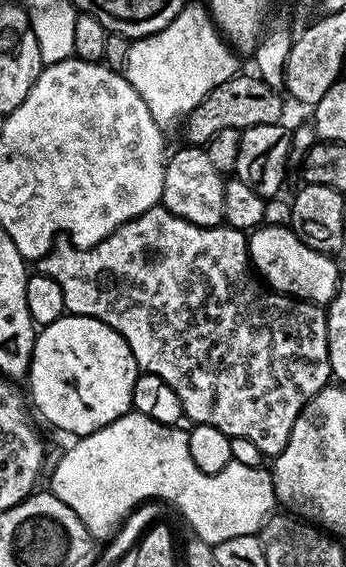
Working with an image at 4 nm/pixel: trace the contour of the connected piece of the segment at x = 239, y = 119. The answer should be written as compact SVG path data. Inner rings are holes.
M238 75L227 79L227 83L219 83L219 87L215 87L215 91L211 91L207 99L203 99L203 103L199 103L199 107L195 107L195 111L191 111L185 118L183 129L185 128L185 137L189 140L186 142L193 147L205 147L210 139L219 135L219 131L244 131L260 125L276 125L285 113L285 105L280 96L282 94L278 90L272 89L256 75Z

